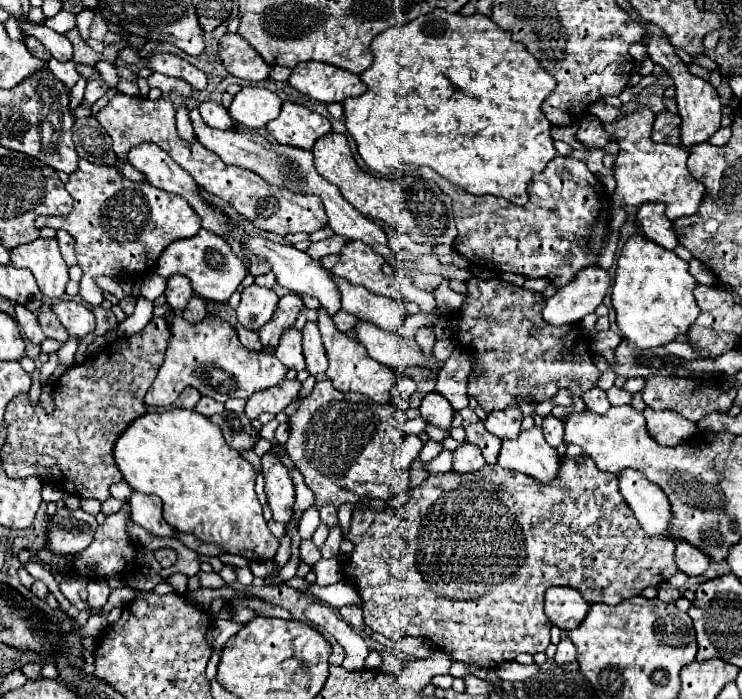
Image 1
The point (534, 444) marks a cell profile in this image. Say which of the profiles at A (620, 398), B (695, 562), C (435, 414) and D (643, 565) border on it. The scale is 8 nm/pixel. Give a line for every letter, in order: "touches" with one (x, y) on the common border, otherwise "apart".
A: apart
B: apart
C: apart
D: touches (530, 475)

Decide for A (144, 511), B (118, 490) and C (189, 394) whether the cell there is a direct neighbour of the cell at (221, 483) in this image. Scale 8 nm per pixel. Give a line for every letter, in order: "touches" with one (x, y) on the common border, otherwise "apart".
A: touches (161, 508)
B: touches (128, 484)
C: touches (182, 407)

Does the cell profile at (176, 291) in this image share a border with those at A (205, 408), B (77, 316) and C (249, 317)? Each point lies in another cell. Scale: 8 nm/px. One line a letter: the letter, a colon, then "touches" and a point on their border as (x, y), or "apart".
A: apart
B: apart
C: apart

